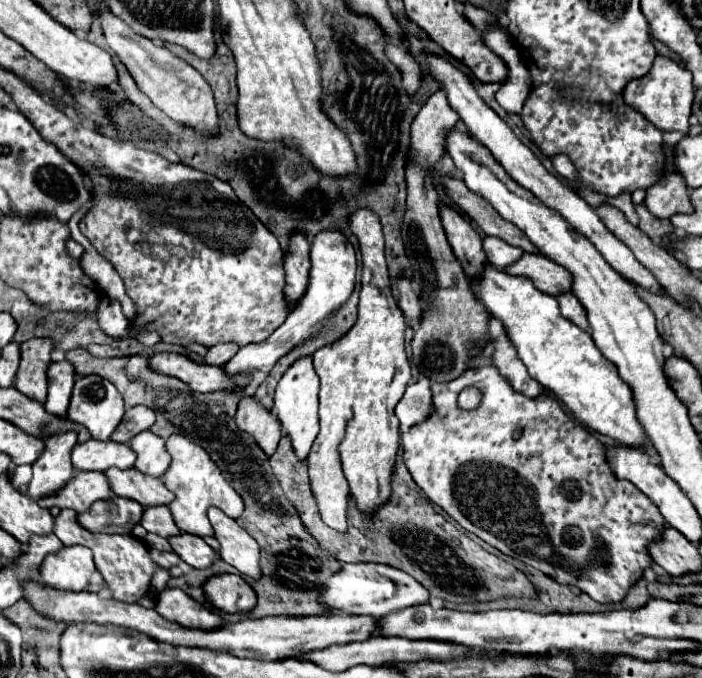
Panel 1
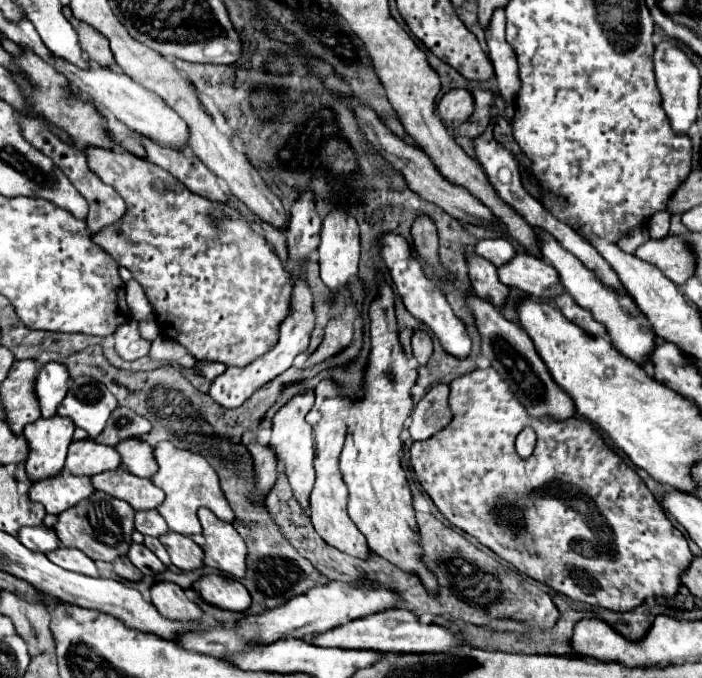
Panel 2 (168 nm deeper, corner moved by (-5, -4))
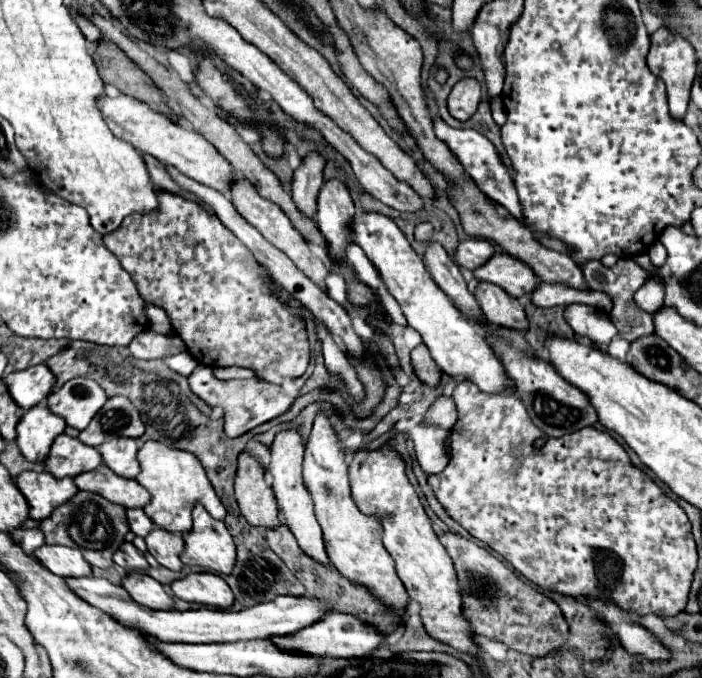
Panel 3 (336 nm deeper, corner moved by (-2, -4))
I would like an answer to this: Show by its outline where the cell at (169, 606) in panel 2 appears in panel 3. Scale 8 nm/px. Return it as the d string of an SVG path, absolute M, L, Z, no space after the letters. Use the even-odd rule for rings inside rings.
M128 572L122 578L122 586L130 594L130 598L134 598L134 602L150 610L170 610L174 606L172 596L164 592L162 584L146 574Z

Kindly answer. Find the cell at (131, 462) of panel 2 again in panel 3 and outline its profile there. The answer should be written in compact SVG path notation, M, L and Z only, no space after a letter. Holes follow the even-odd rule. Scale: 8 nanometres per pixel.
M114 438L110 442L104 442L98 446L98 452L102 454L102 462L118 476L136 478L140 472L140 464L136 460L138 446L132 438Z

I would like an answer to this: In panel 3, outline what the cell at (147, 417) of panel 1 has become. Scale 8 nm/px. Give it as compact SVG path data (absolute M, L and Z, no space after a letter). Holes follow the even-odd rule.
M114 396L108 398L102 410L92 418L90 426L80 432L78 440L88 446L100 446L106 440L114 440L120 436L140 438L142 434L144 424L134 404L126 396Z

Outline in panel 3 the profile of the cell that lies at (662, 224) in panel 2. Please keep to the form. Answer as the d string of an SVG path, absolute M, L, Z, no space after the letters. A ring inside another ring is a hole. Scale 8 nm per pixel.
M656 242L656 244L650 248L648 256L650 256L650 262L652 262L654 266L662 266L664 260L666 260L666 248L664 248L660 242Z

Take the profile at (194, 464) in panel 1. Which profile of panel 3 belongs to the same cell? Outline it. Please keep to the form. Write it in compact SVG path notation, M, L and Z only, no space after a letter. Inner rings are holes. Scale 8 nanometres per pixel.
M148 440L138 450L138 462L140 462L140 474L136 476L136 482L140 482L140 486L144 486L152 496L150 502L144 506L144 512L150 520L156 520L154 522L156 526L168 532L190 532L192 530L190 512L196 504L202 504L216 520L226 518L226 508L216 496L202 464L194 454Z

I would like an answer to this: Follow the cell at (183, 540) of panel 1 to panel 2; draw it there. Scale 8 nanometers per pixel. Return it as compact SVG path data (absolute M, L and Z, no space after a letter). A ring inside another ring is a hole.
M167 532L161 538L161 544L167 548L171 562L181 570L197 570L203 566L203 548L195 544L189 536L181 536L177 532Z

